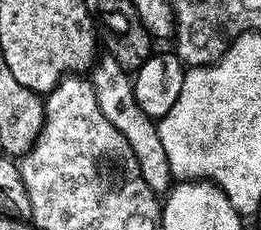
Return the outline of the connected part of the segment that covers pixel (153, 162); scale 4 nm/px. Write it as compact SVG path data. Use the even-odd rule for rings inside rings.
M104 54L95 61L90 72L90 81L93 89L96 90L100 110L108 118L108 122L120 130L122 136L133 148L135 158L139 162L142 180L148 184L151 193L169 193L172 187L172 177L168 158L164 154L164 146L160 146L160 130L157 123L140 108L135 98L131 75L114 58Z

